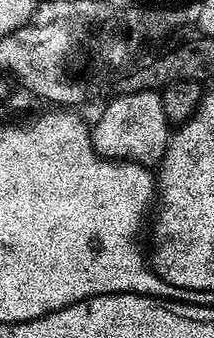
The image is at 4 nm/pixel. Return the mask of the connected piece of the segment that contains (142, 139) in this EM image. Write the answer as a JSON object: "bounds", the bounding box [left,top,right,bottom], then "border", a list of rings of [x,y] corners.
{"bounds":[91,90,169,168],"border":[[[154,90],[115,94],[91,130],[91,145],[102,158],[136,162],[151,168],[162,162],[169,141],[169,123],[161,104],[161,93]]]}

